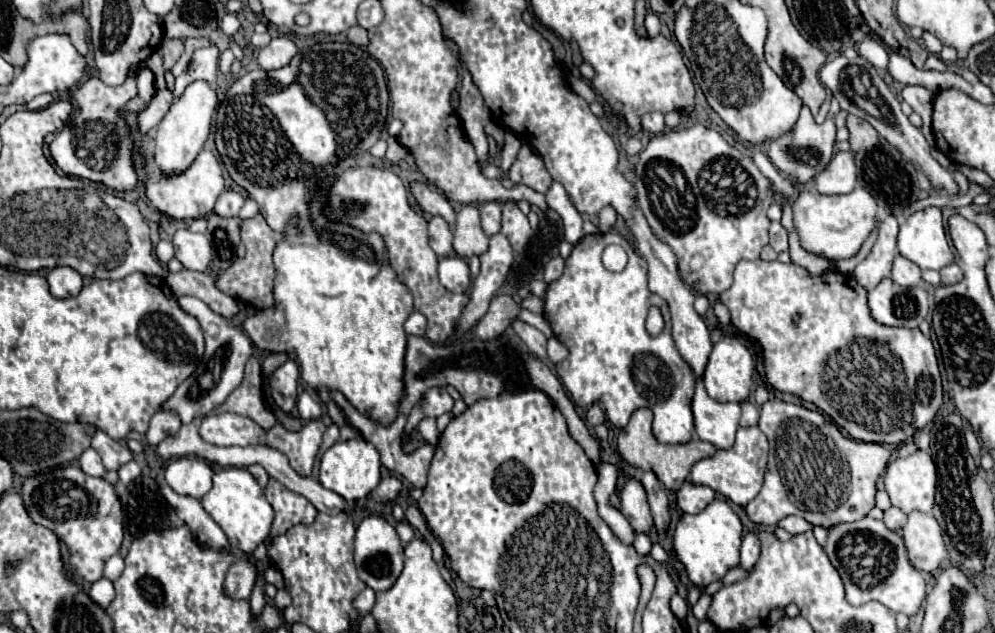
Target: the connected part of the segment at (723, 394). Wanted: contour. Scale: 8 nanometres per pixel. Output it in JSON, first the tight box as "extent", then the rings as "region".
{"extent":[705,336,753,402],"region":[[[723,336],[713,344],[705,368],[705,390],[717,402],[743,402],[751,392],[753,376],[751,352],[733,336]]]}

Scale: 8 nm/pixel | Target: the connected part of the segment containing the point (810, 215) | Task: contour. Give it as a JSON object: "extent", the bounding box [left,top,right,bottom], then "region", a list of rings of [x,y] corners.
{"extent":[793,186,877,262],"region":[[[861,186],[843,196],[823,196],[817,192],[803,190],[793,204],[795,212],[793,220],[801,238],[801,246],[817,256],[835,262],[857,254],[863,240],[875,228],[875,210],[877,210],[875,198]]]}

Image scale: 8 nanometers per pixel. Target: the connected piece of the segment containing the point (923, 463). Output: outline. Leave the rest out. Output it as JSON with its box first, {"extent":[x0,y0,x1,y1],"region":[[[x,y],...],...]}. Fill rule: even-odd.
{"extent":[883,450,937,514],"region":[[[917,450],[907,458],[895,458],[889,462],[883,482],[891,504],[905,514],[911,510],[931,512],[935,504],[937,472],[927,452]]]}

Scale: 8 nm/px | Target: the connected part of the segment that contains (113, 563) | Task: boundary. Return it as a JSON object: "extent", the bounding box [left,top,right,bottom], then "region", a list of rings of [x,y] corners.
{"extent":[105,554,123,582],"region":[[[115,554],[105,564],[105,578],[111,580],[111,582],[115,582],[121,576],[121,572],[123,572],[123,558],[119,554]]]}

